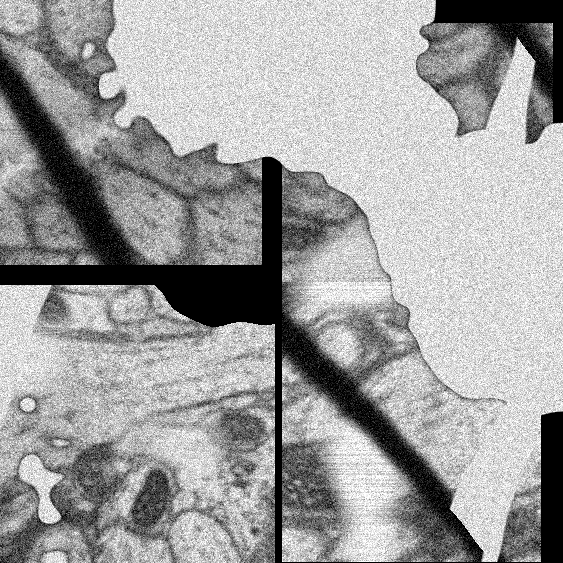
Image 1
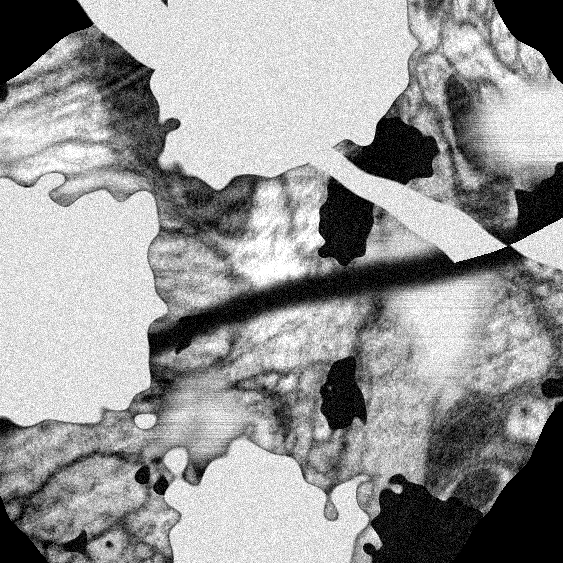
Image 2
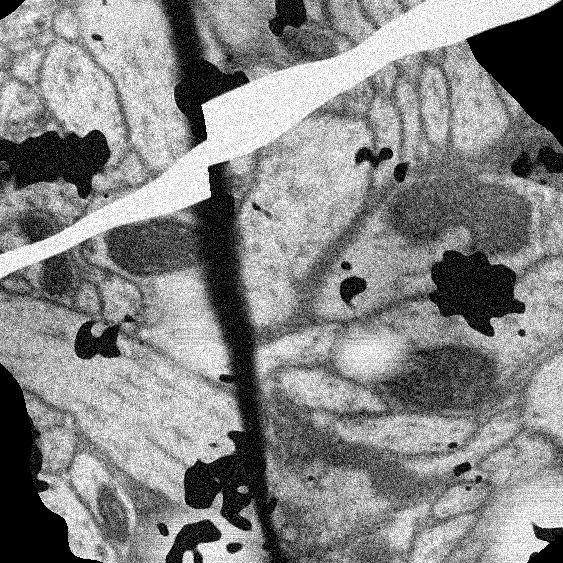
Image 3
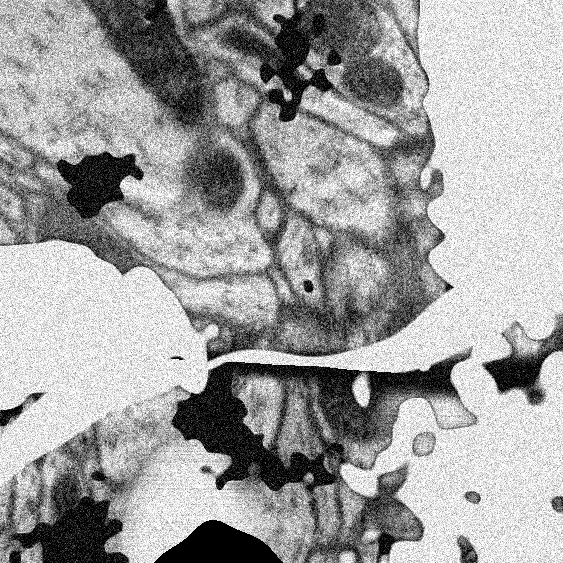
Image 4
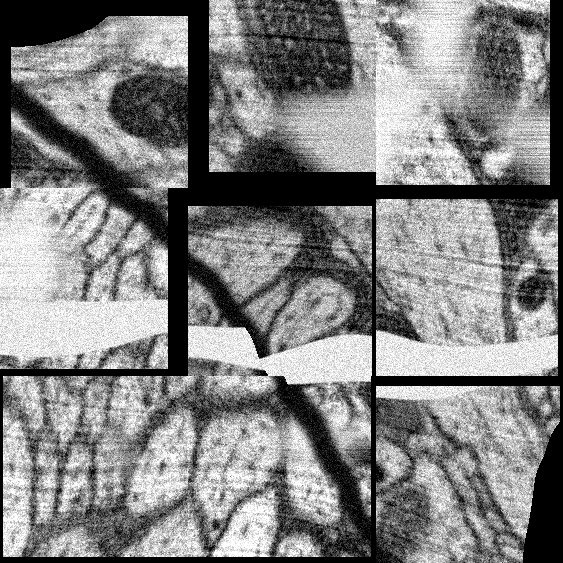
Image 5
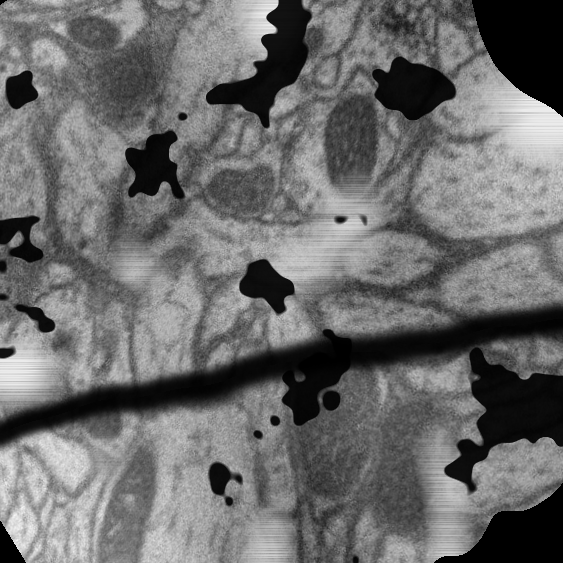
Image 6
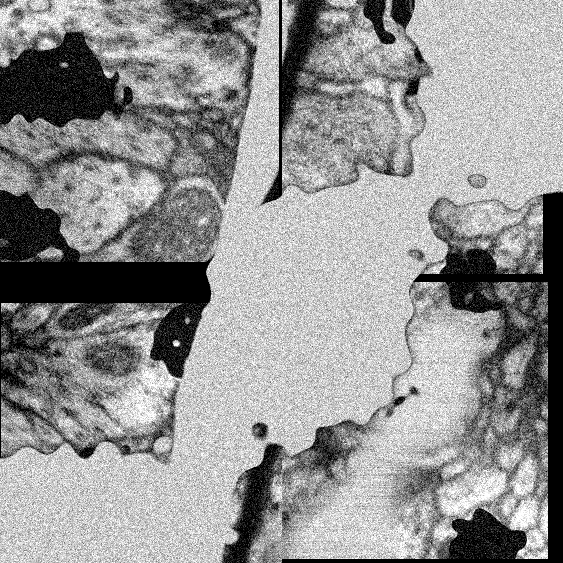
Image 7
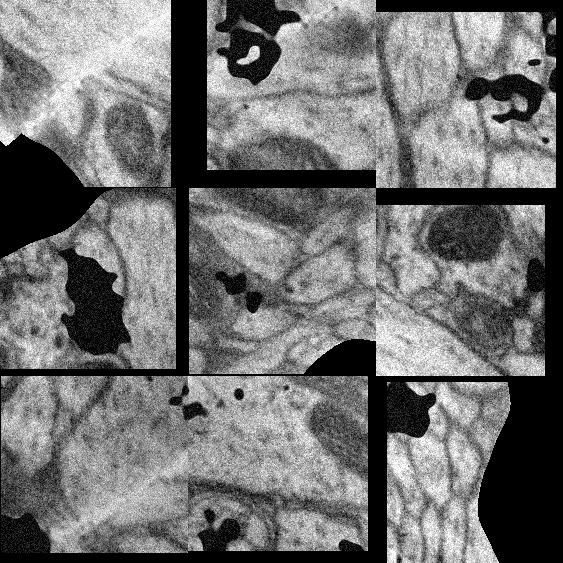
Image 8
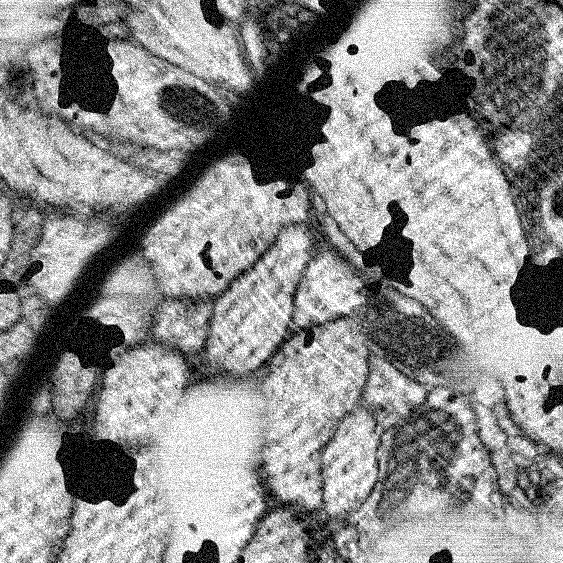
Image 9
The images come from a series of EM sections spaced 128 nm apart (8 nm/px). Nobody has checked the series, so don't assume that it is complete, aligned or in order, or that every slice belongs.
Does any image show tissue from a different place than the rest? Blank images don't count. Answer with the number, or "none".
7

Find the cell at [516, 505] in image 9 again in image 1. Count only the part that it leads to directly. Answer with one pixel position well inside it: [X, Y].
[243, 428]

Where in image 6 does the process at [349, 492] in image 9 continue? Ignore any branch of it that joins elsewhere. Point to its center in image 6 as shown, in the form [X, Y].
[488, 87]

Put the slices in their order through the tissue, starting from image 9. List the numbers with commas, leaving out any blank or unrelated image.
9, 5, 1, 8, 3, 2, 6, 4

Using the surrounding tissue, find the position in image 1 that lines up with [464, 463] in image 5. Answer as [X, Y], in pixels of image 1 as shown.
[153, 414]

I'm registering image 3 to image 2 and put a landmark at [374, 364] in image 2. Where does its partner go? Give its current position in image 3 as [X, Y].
[220, 427]

